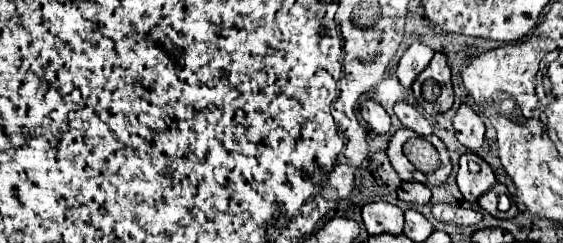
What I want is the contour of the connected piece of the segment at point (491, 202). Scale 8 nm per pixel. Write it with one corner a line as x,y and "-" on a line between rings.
496,184
494,188
490,188
490,190
478,200
480,208
486,210
488,214
492,214
494,218
514,218
514,216
518,214
518,206
516,206
514,202
512,202
512,206
510,206
508,212
500,212
500,210
498,210
498,196
500,196
500,194
508,194
508,190
506,190
506,186

